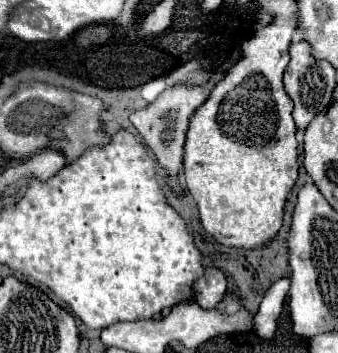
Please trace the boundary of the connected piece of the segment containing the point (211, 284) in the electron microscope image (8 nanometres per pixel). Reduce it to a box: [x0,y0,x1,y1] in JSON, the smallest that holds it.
[194,266,226,310]

